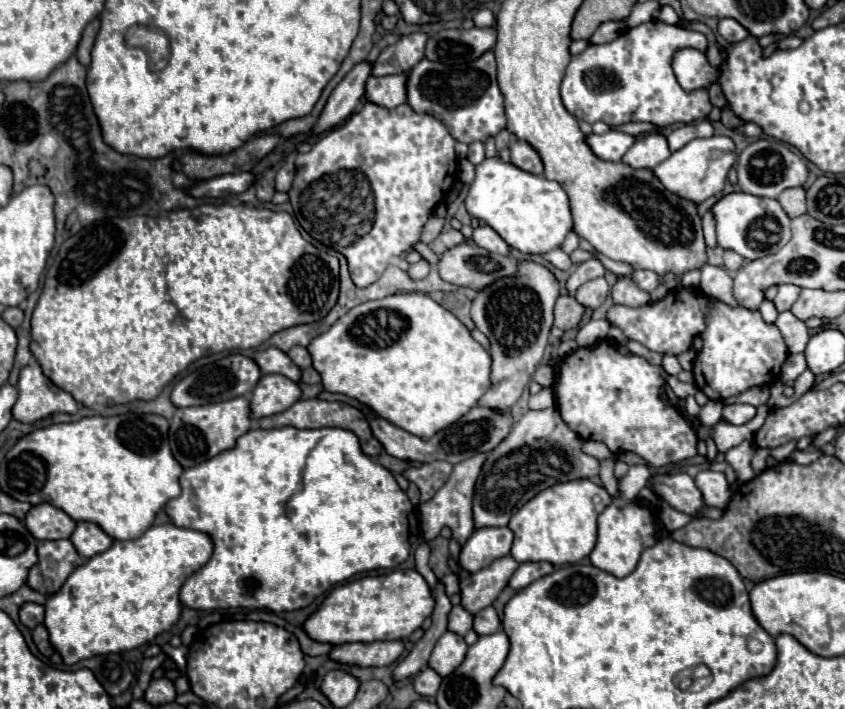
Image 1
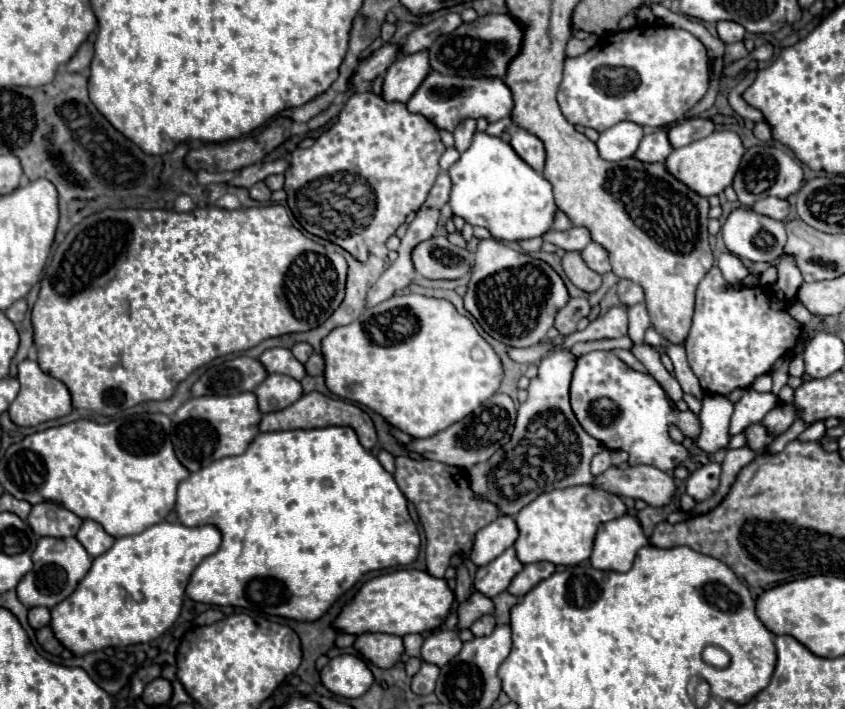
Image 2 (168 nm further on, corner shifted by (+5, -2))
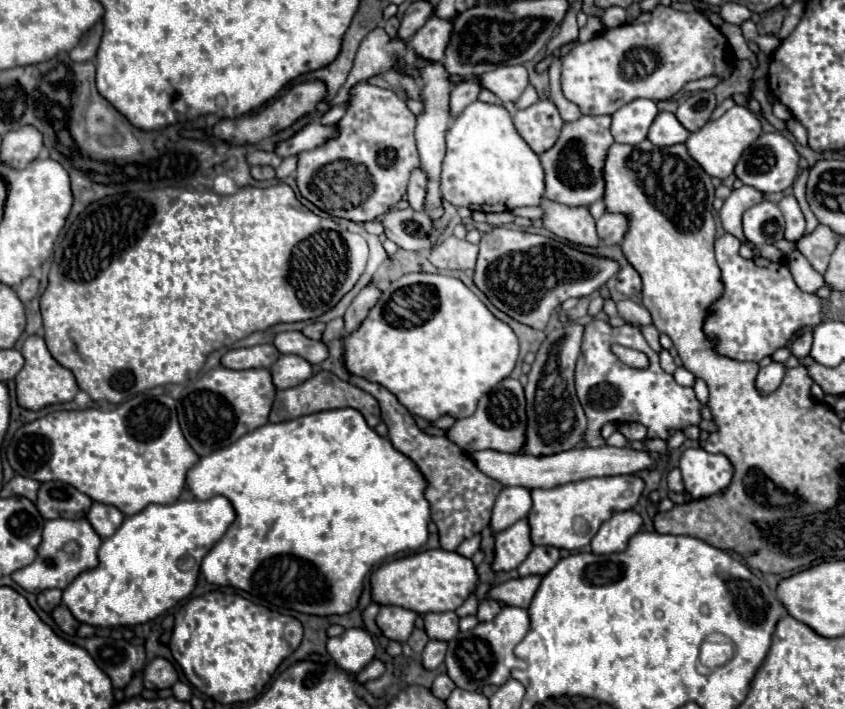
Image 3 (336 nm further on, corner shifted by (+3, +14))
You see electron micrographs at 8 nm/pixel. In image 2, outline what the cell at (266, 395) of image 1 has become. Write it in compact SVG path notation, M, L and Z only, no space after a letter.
M269 374L257 388L257 404L261 414L277 412L279 408L287 408L301 398L301 384L285 374Z

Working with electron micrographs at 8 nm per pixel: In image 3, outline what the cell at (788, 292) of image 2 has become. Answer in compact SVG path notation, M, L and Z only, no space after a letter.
M793 194L783 196L779 200L779 208L781 208L783 218L785 218L785 238L799 240L801 234L805 232L805 218L803 218L803 212L801 212L795 196Z

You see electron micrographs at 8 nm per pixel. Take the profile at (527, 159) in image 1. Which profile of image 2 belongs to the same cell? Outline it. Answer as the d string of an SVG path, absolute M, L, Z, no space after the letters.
M517 130L511 136L511 146L517 152L517 156L521 156L535 172L543 172L543 164L545 164L545 150L543 144L537 136L533 136L527 130Z

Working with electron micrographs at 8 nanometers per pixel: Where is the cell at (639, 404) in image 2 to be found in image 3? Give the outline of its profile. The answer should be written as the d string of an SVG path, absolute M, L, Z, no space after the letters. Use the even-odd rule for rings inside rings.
M593 320L587 324L581 356L577 358L575 368L575 388L587 416L587 432L583 436L587 444L601 440L601 428L607 422L639 422L647 426L647 438L667 440L669 430L683 430L685 426L689 426L689 422L699 424L701 420L701 402L695 398L693 388L679 386L671 374L663 372L663 368L659 366L659 354L651 350L641 332L641 326L635 324L611 326L607 320ZM611 344L621 344L645 352L649 356L649 368L633 370L625 366L609 350Z

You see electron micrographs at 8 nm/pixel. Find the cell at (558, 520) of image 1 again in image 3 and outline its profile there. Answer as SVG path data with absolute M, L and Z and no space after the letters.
M635 474L625 476L603 476L569 482L557 488L535 488L531 490L533 508L529 512L531 540L535 546L555 546L565 550L579 550L591 542L599 524L609 520L613 512L631 510L645 488L643 478Z

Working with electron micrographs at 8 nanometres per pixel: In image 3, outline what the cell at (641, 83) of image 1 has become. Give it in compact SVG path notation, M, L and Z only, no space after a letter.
M657 6L649 22L611 28L589 42L575 44L561 60L561 88L565 98L575 102L583 114L613 114L635 98L661 102L691 80L705 76L725 80L731 72L729 42L707 16Z

